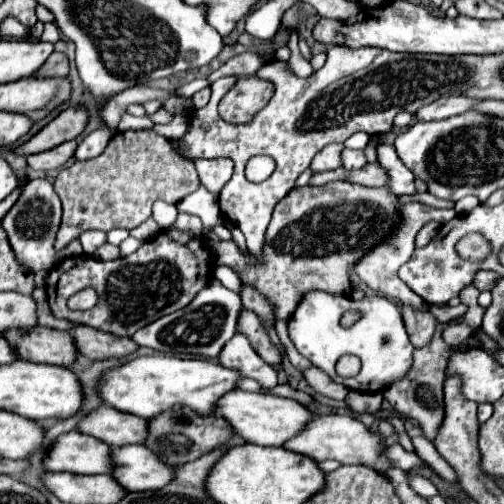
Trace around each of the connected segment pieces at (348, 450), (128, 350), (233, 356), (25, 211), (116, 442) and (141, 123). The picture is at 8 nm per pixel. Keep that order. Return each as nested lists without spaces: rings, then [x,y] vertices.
[[[338,414],[314,416],[306,424],[306,428],[298,432],[298,436],[292,436],[290,440],[286,440],[284,448],[290,452],[308,456],[316,462],[330,458],[330,460],[338,460],[340,464],[366,464],[370,468],[376,468],[382,474],[392,466],[386,458],[386,446],[380,442],[380,436],[348,414],[346,416],[338,416]]]
[[[80,324],[74,330],[70,330],[70,334],[76,350],[90,360],[124,358],[136,350],[136,344],[132,338],[116,338],[102,330],[80,326]]]
[[[238,334],[226,348],[222,348],[218,356],[220,364],[224,368],[234,368],[244,378],[254,378],[262,388],[274,388],[276,386],[276,370],[266,364],[250,346],[246,336]]]
[[[46,178],[26,182],[18,202],[2,218],[2,226],[8,234],[10,246],[12,246],[20,264],[30,268],[32,272],[50,270],[56,264],[54,238],[56,238],[56,232],[60,228],[60,218],[62,218],[62,206],[60,206],[58,194],[52,188],[52,182]]]
[[[108,404],[98,406],[96,410],[88,412],[80,422],[78,422],[78,432],[94,436],[108,446],[126,446],[126,444],[142,444],[146,438],[148,422],[122,414]]]
[[[125,113],[118,125],[118,130],[120,132],[125,132],[127,130],[143,130],[150,129],[154,123],[147,117],[136,117]]]

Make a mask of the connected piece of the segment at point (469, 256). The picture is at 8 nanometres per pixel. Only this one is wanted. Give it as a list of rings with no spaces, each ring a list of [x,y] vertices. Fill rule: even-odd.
[[[466,234],[458,240],[456,252],[466,260],[484,260],[492,252],[492,248],[482,234]]]

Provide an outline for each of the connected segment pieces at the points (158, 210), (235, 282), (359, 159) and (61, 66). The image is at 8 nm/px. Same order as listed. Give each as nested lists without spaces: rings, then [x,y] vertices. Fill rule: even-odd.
[[[154,202],[152,216],[154,216],[154,220],[158,222],[158,226],[164,230],[164,228],[168,228],[168,226],[176,220],[178,210],[176,210],[176,206],[166,204],[166,202]]]
[[[218,266],[218,268],[216,268],[216,278],[218,278],[226,288],[230,288],[232,292],[238,292],[238,294],[240,294],[242,282],[240,282],[240,278],[236,276],[236,272],[232,272],[228,266]]]
[[[344,148],[340,158],[342,158],[342,166],[346,170],[356,170],[356,168],[362,168],[366,164],[364,150],[348,150],[348,148]]]
[[[52,52],[50,58],[46,60],[46,64],[42,64],[42,68],[38,68],[34,78],[64,78],[68,74],[68,70],[70,70],[70,66],[68,66],[66,54]]]

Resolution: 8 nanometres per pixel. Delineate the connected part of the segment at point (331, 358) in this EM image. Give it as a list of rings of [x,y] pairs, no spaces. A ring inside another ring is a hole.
[[[322,290],[306,292],[288,320],[288,332],[294,346],[304,358],[308,358],[320,370],[324,370],[332,380],[338,380],[338,384],[346,384],[352,390],[380,392],[390,382],[402,378],[412,366],[414,346],[408,340],[400,308],[396,302],[380,294],[364,296],[362,300],[352,300],[350,296],[334,296]],[[346,310],[360,310],[362,320],[358,320],[350,328],[342,328],[340,316]],[[344,354],[354,354],[360,358],[362,370],[356,378],[340,378],[336,374],[334,366],[338,358]]]

